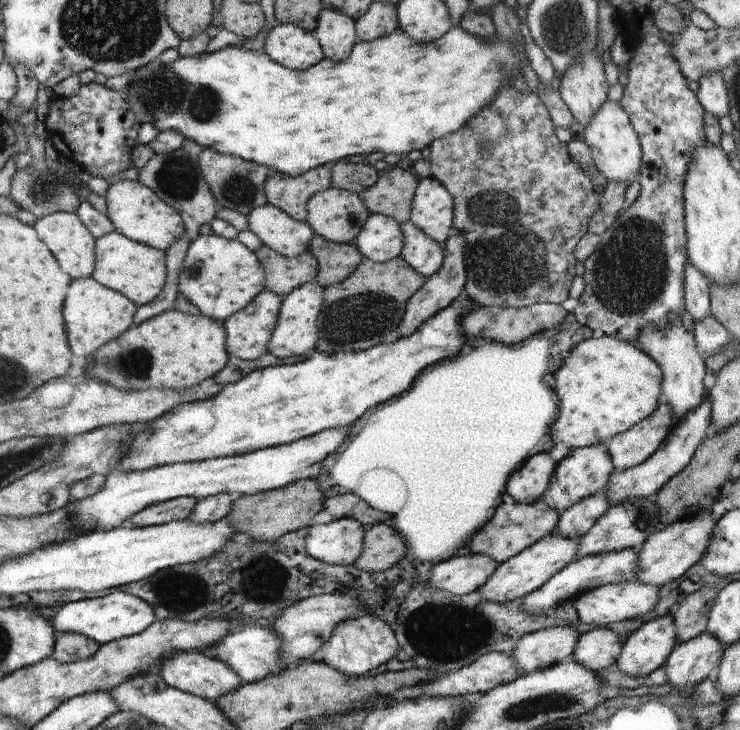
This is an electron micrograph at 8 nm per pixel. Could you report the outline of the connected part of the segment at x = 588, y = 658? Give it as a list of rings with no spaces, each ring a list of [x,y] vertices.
[[[597,628],[582,633],[572,656],[590,672],[601,673],[605,668],[617,662],[622,647],[622,639],[610,628]]]

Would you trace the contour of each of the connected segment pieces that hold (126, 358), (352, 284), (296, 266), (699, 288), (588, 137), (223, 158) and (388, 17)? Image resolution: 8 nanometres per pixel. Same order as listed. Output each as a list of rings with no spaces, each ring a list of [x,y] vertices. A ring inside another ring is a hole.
[[[177,308],[166,310],[150,320],[140,322],[123,332],[118,338],[103,344],[92,354],[86,356],[84,370],[88,378],[96,378],[118,390],[146,390],[146,388],[172,389],[184,391],[200,385],[206,379],[213,379],[228,362],[226,352],[226,329],[218,326],[214,319],[206,315],[198,316],[183,313]]]
[[[402,257],[383,263],[363,258],[350,276],[324,289],[324,302],[316,322],[318,340],[314,351],[326,354],[354,352],[382,344],[390,332],[400,326],[408,300],[424,282],[424,276],[408,266]]]
[[[262,244],[254,254],[256,254],[256,258],[264,269],[264,288],[280,297],[285,297],[289,292],[292,292],[292,289],[298,288],[307,282],[314,282],[317,278],[318,260],[308,250],[298,254],[298,256],[285,257]]]
[[[686,262],[684,268],[684,302],[685,309],[694,322],[711,316],[710,284],[694,264]]]
[[[607,99],[579,137],[590,148],[596,168],[606,176],[606,180],[631,184],[636,179],[642,166],[642,149],[629,116],[619,102]]]
[[[203,148],[198,157],[204,180],[212,191],[219,208],[234,209],[240,214],[248,216],[254,208],[268,203],[264,186],[271,170],[267,166],[248,162],[242,158],[236,158],[236,156],[220,154],[212,148]]]
[[[373,1],[366,14],[355,23],[360,41],[370,42],[388,36],[399,27],[397,5]]]

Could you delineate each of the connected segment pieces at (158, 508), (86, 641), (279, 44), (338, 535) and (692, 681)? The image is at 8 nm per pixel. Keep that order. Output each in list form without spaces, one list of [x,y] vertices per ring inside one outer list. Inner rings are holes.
[[[178,497],[158,504],[150,504],[131,516],[127,525],[131,527],[150,527],[168,524],[176,520],[190,518],[198,499],[192,497]]]
[[[62,632],[56,634],[52,657],[56,662],[76,662],[86,660],[98,652],[99,644],[84,634]]]
[[[278,23],[264,42],[264,52],[278,64],[292,70],[306,70],[324,58],[314,33],[292,23]]]
[[[354,518],[334,519],[327,524],[310,526],[306,552],[330,565],[351,565],[364,548],[365,529]]]
[[[708,632],[679,642],[665,662],[667,684],[672,684],[676,692],[680,688],[691,692],[697,684],[713,677],[724,651],[724,644]]]

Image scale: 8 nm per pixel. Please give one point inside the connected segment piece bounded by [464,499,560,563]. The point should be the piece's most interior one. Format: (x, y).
(514, 526)

